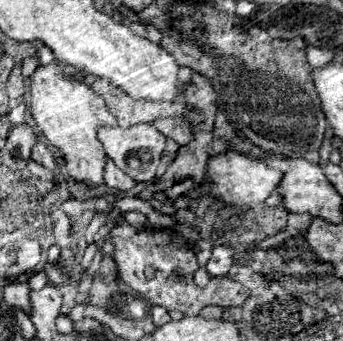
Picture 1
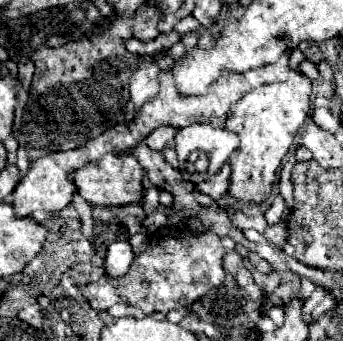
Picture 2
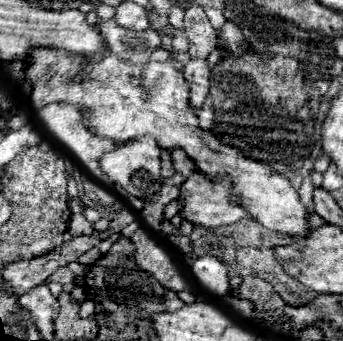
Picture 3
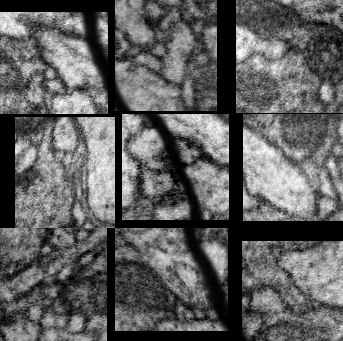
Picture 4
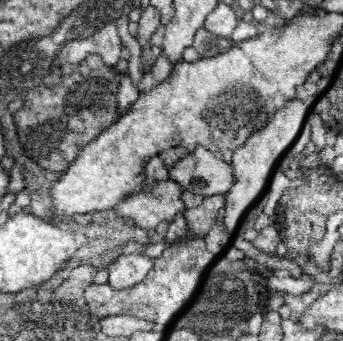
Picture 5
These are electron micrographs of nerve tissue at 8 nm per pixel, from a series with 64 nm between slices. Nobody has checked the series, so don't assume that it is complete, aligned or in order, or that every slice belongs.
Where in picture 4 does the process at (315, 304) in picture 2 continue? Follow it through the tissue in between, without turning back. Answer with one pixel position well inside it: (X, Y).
(19, 335)

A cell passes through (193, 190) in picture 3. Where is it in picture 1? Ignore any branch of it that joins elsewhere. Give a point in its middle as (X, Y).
(235, 179)

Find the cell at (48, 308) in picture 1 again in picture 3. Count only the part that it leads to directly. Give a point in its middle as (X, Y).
(67, 327)

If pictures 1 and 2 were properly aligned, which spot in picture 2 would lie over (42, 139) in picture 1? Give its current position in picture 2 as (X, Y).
(298, 139)

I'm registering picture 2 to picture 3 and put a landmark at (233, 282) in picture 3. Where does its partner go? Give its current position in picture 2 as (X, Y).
(96, 264)

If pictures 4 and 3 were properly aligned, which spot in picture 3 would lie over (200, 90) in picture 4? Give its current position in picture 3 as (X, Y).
(219, 99)

